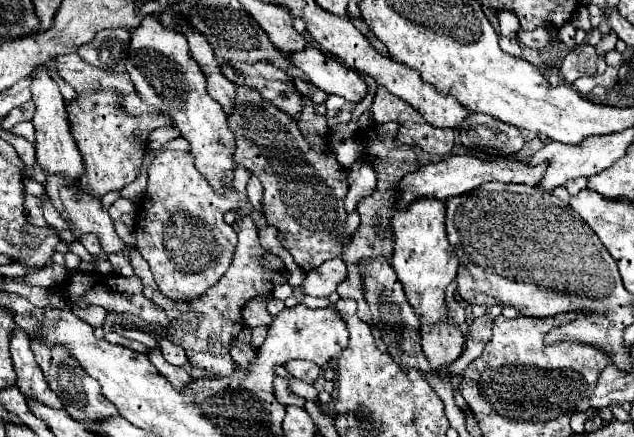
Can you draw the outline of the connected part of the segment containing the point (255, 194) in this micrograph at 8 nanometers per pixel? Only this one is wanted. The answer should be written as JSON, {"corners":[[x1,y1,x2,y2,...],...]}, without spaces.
{"corners":[[251,177,249,185,247,185,247,197,249,197,253,209,261,209,261,195,263,195,263,187,261,187,259,179]]}

